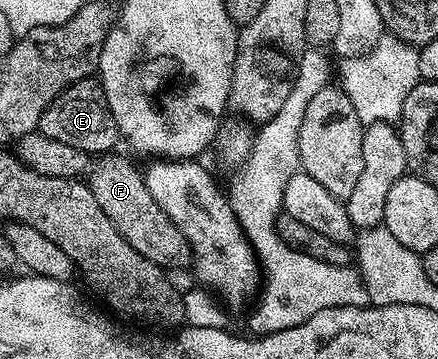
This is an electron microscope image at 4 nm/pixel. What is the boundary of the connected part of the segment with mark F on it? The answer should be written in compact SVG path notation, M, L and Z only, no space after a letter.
M116 153L100 155L92 163L87 174L87 185L95 196L95 204L103 208L103 216L115 224L119 236L156 266L170 268L169 266L188 267L191 262L189 245L179 232L179 228L169 219L167 212L155 204L151 192L145 183L145 175L140 169L136 170L125 158L116 158Z

